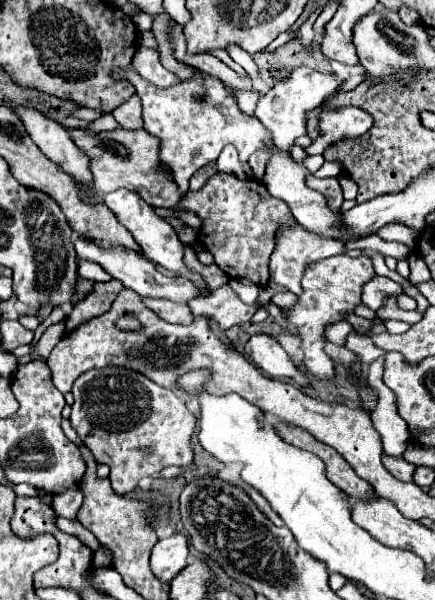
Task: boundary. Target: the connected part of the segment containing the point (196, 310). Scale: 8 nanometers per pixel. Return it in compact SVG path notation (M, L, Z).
M222 284L208 298L194 298L188 302L188 306L196 318L206 316L214 320L220 330L228 330L236 324L250 322L254 312L262 308L262 304L268 304L272 296L274 296L274 290L266 286L266 288L260 288L260 296L256 304L246 304L238 298L238 294L230 288L230 284Z

